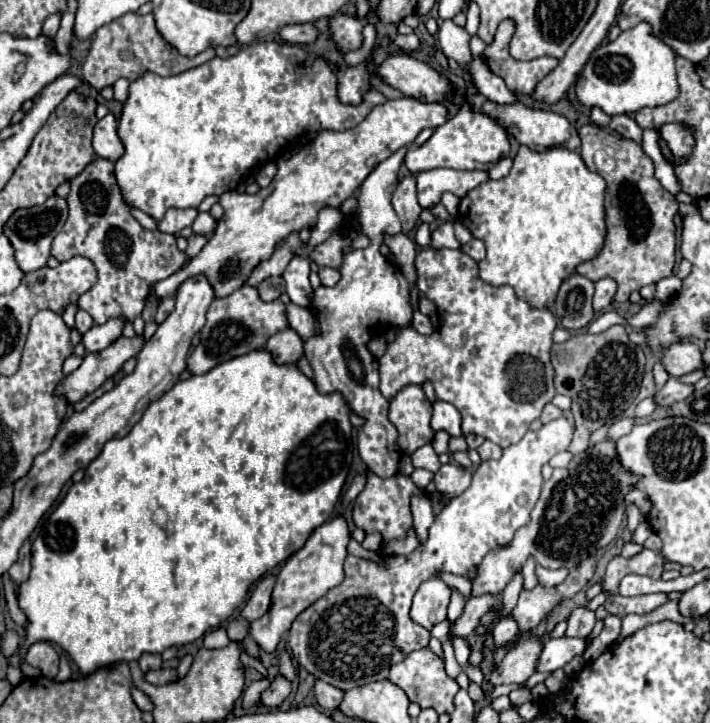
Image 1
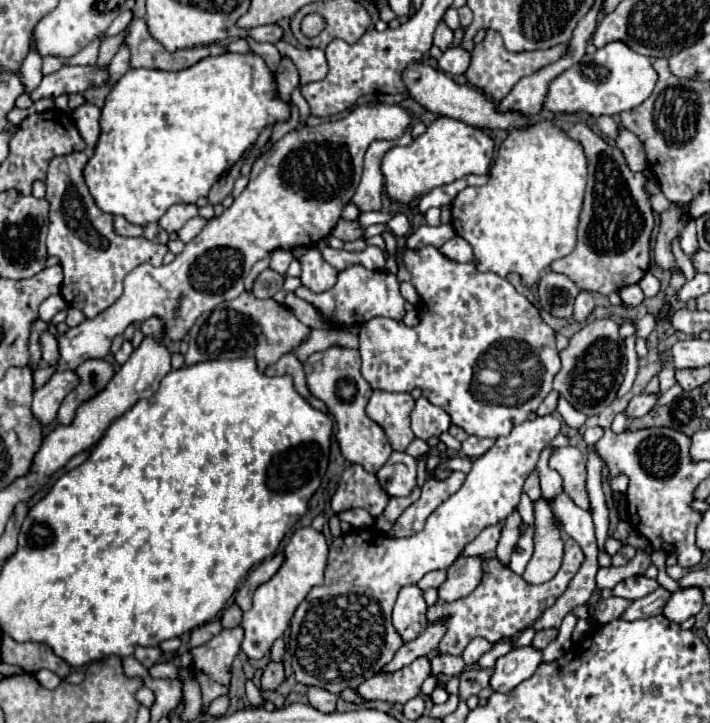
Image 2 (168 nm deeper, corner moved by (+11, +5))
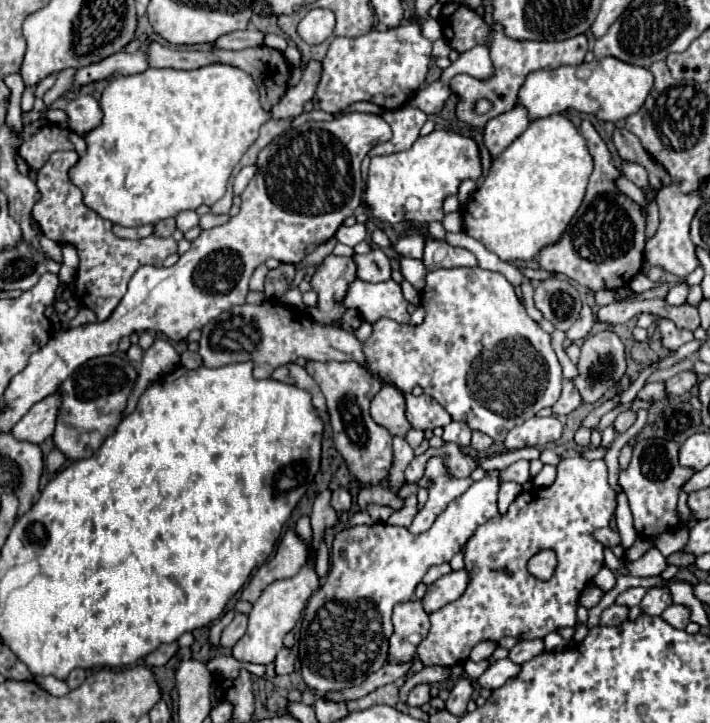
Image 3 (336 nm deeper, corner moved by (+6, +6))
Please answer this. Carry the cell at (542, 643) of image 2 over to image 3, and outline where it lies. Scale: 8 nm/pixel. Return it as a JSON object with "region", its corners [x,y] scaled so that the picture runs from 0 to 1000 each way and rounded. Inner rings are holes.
{"region":[[[732,885],[721,899],[718,899],[718,913],[727,918],[738,918],[741,913],[749,913],[752,907],[766,902],[766,885]]]}

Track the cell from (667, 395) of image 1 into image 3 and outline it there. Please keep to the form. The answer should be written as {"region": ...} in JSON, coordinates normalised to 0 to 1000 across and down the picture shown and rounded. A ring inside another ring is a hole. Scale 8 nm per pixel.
{"region":[[[879,567],[879,570],[870,573],[870,578],[868,578],[868,584],[865,584],[865,592],[868,592],[868,598],[879,598],[879,595],[885,595],[893,584],[896,584],[896,567]]]}

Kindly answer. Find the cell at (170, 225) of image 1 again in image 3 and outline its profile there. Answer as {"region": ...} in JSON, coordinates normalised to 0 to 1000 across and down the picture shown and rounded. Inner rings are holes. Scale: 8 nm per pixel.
{"region":[[[273,290],[254,293],[254,296],[248,299],[248,313],[251,313],[251,318],[256,318],[256,321],[268,318],[270,313],[279,313],[279,296],[276,296]]]}

